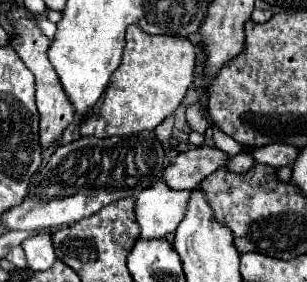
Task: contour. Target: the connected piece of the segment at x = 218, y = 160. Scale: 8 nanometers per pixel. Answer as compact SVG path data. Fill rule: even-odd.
M199 146L189 152L181 152L165 168L163 180L169 188L193 190L201 184L203 178L207 178L207 174L227 164L227 158L229 156L223 150L211 146Z

